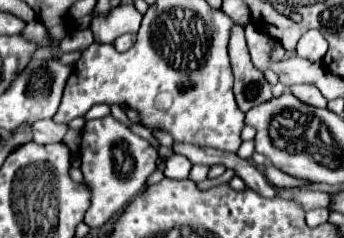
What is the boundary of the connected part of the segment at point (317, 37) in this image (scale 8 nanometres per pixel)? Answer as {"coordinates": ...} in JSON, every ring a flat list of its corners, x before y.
{"coordinates":[[315,29,307,31,297,43,297,55,309,61,321,61,327,51,327,41]]}

